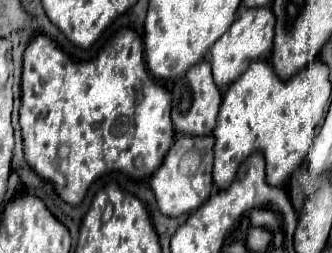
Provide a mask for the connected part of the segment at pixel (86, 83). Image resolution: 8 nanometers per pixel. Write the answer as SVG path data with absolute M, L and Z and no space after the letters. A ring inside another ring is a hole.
M120 30L98 56L87 62L68 58L58 44L46 36L36 34L26 52L22 66L22 106L20 128L24 138L24 158L38 176L50 180L64 202L76 206L82 202L88 186L104 172L120 170L132 178L148 178L164 160L164 152L172 146L174 128L170 120L170 92L156 84L144 64L144 42L130 30ZM122 124L122 136L112 134L112 126Z

